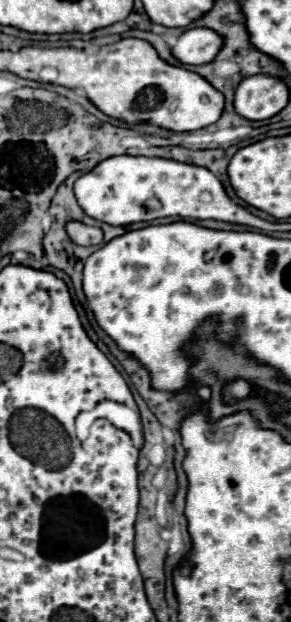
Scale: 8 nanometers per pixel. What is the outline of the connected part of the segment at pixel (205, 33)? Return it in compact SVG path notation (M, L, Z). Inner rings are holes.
M190 28L176 40L176 44L172 46L172 54L182 64L206 64L214 60L220 48L222 36L218 36L214 30Z

